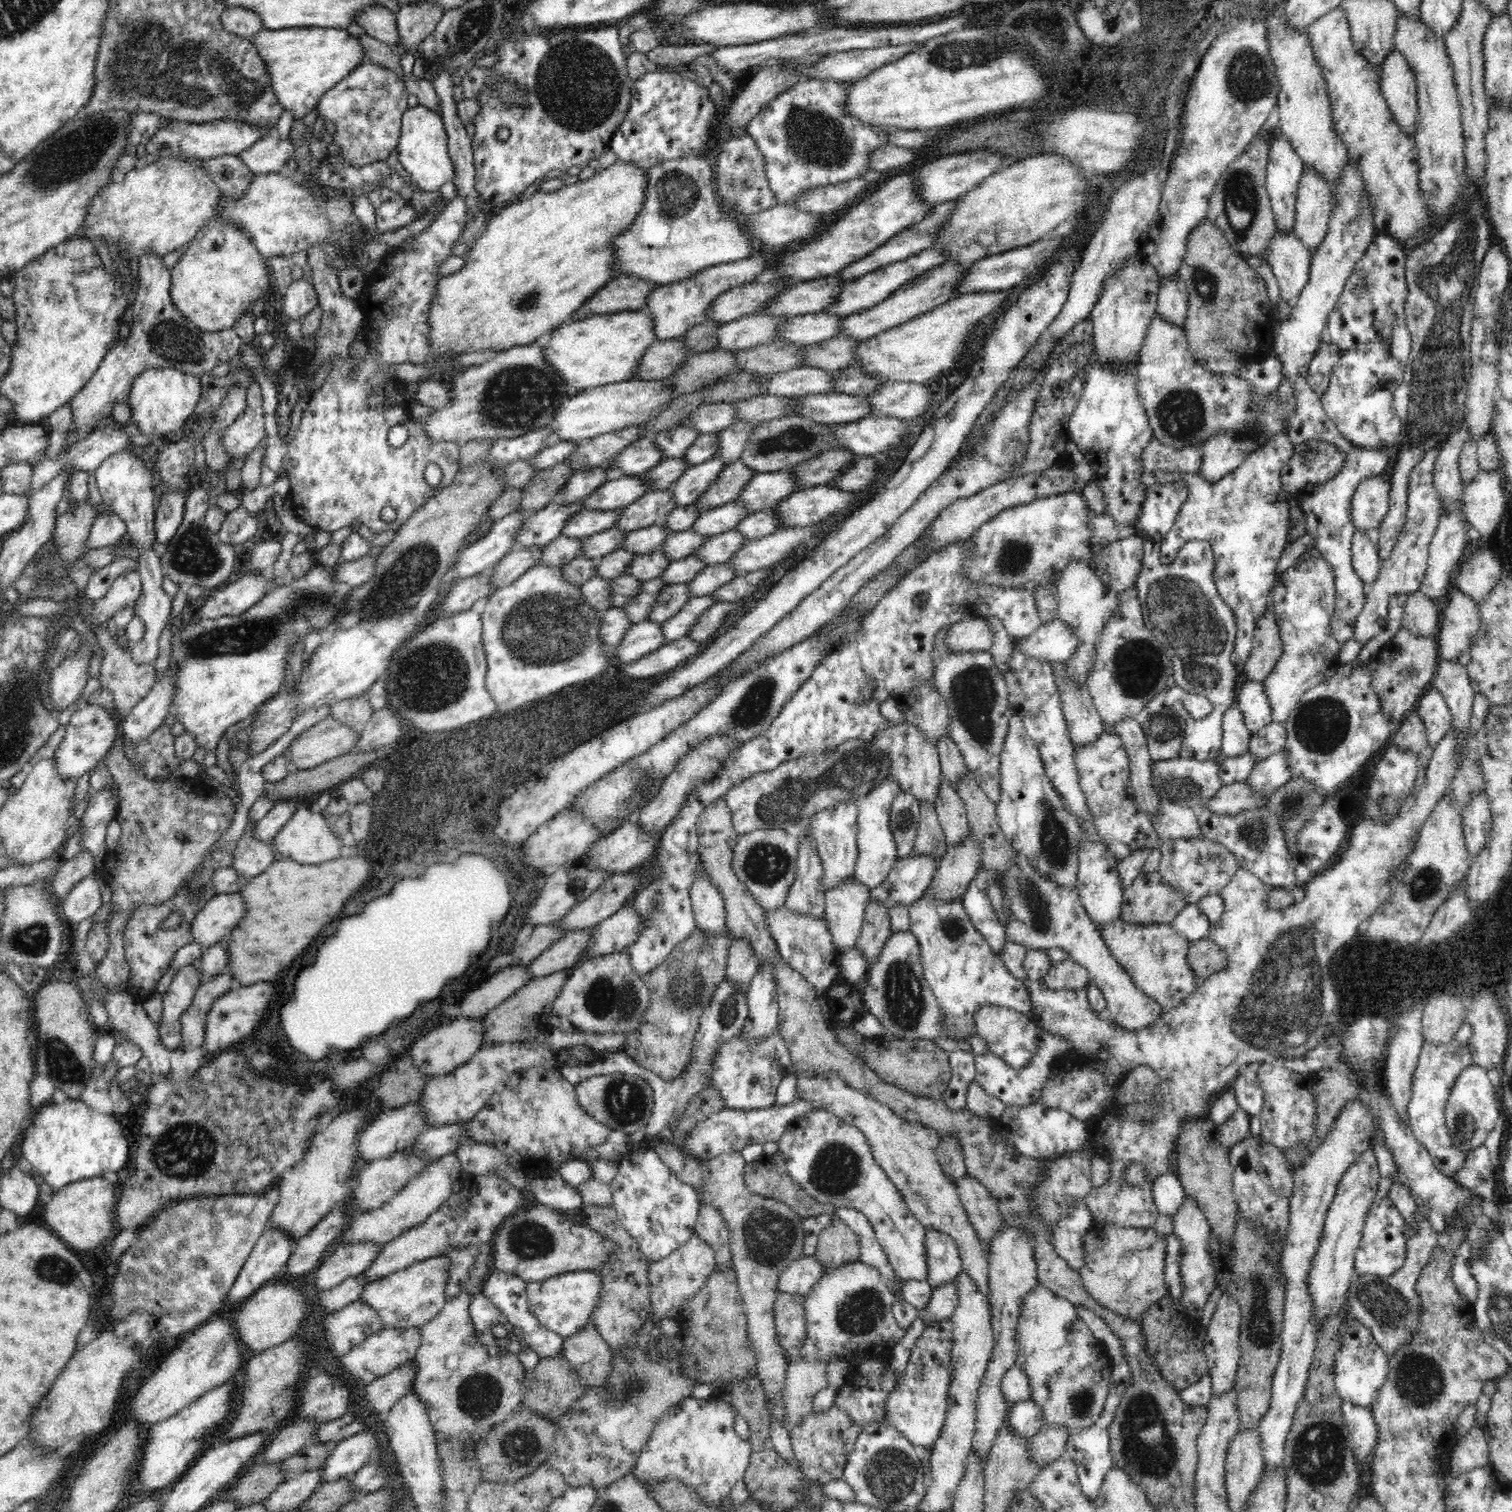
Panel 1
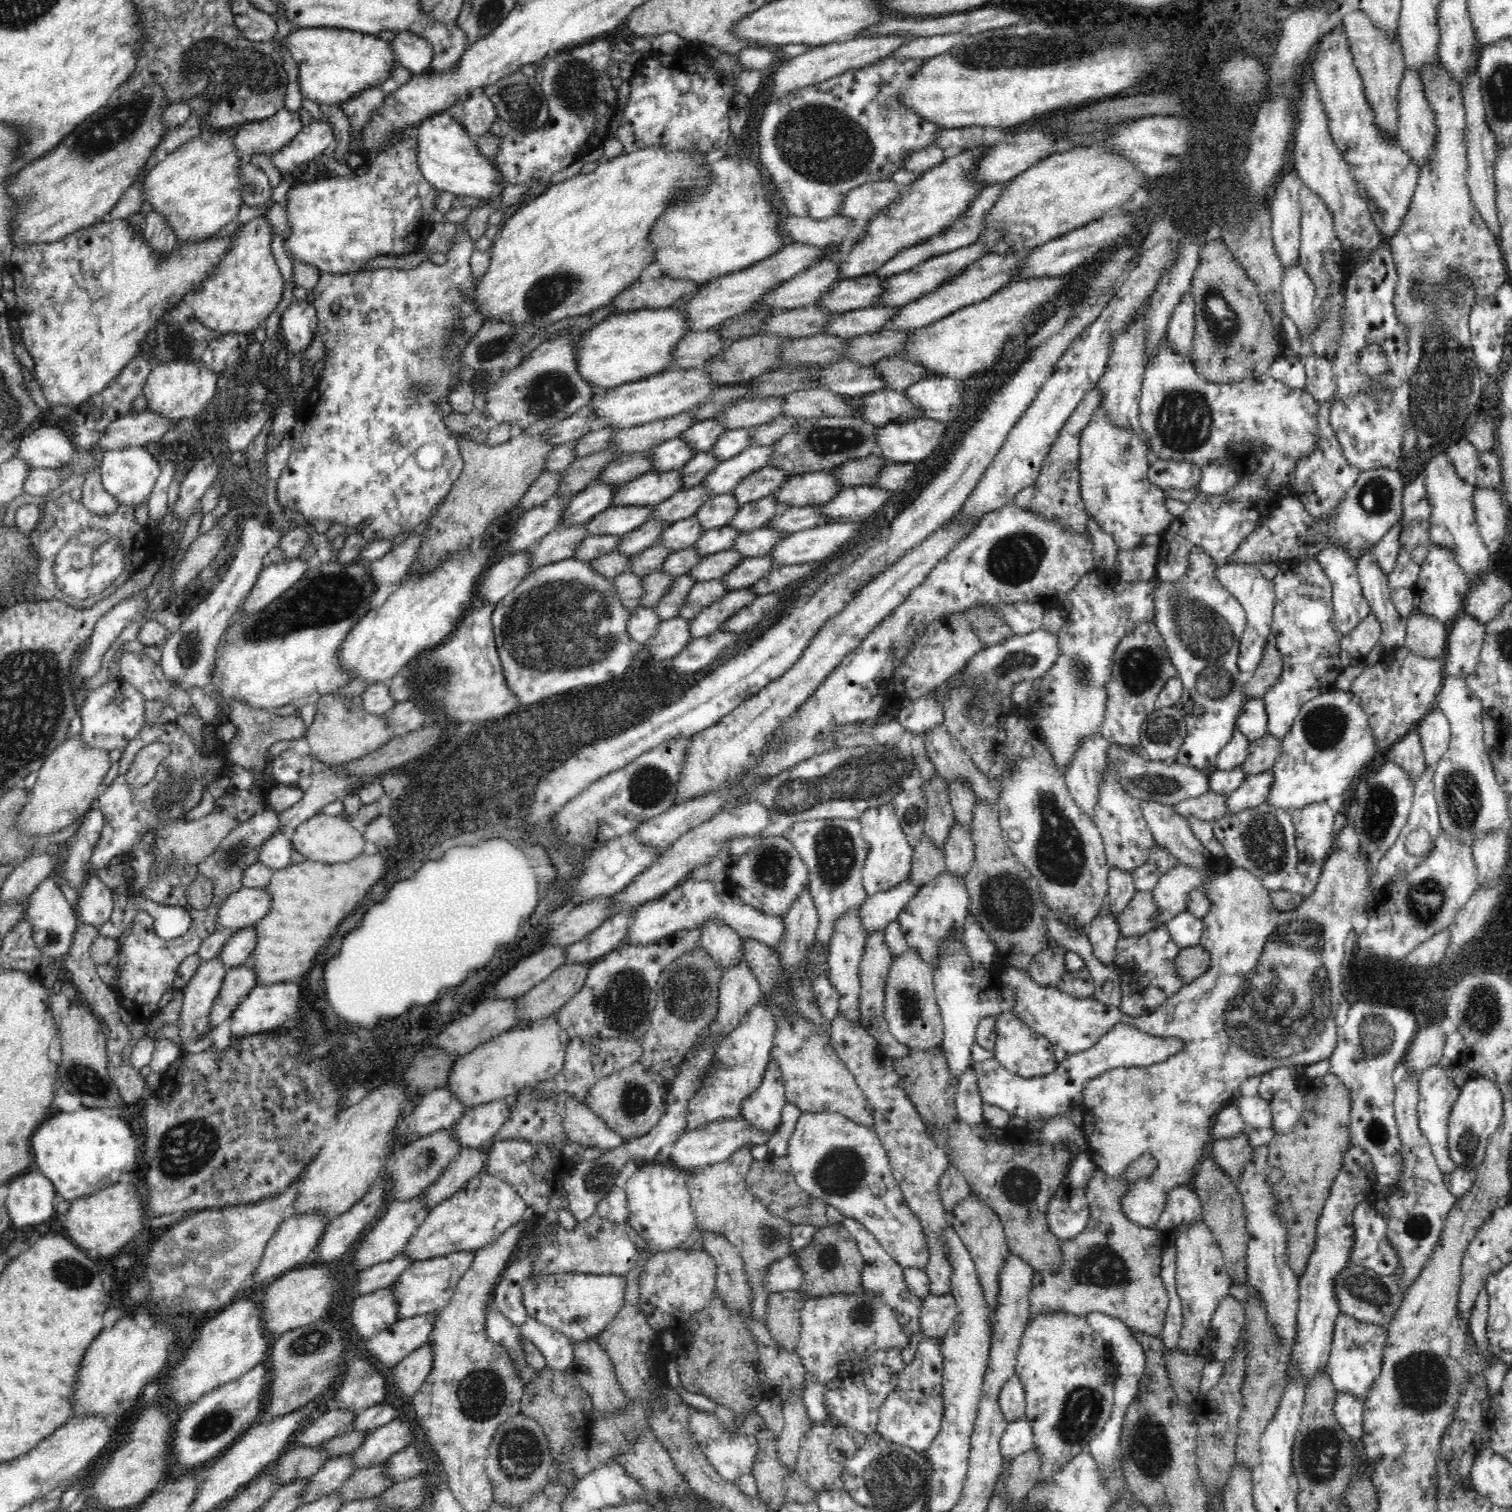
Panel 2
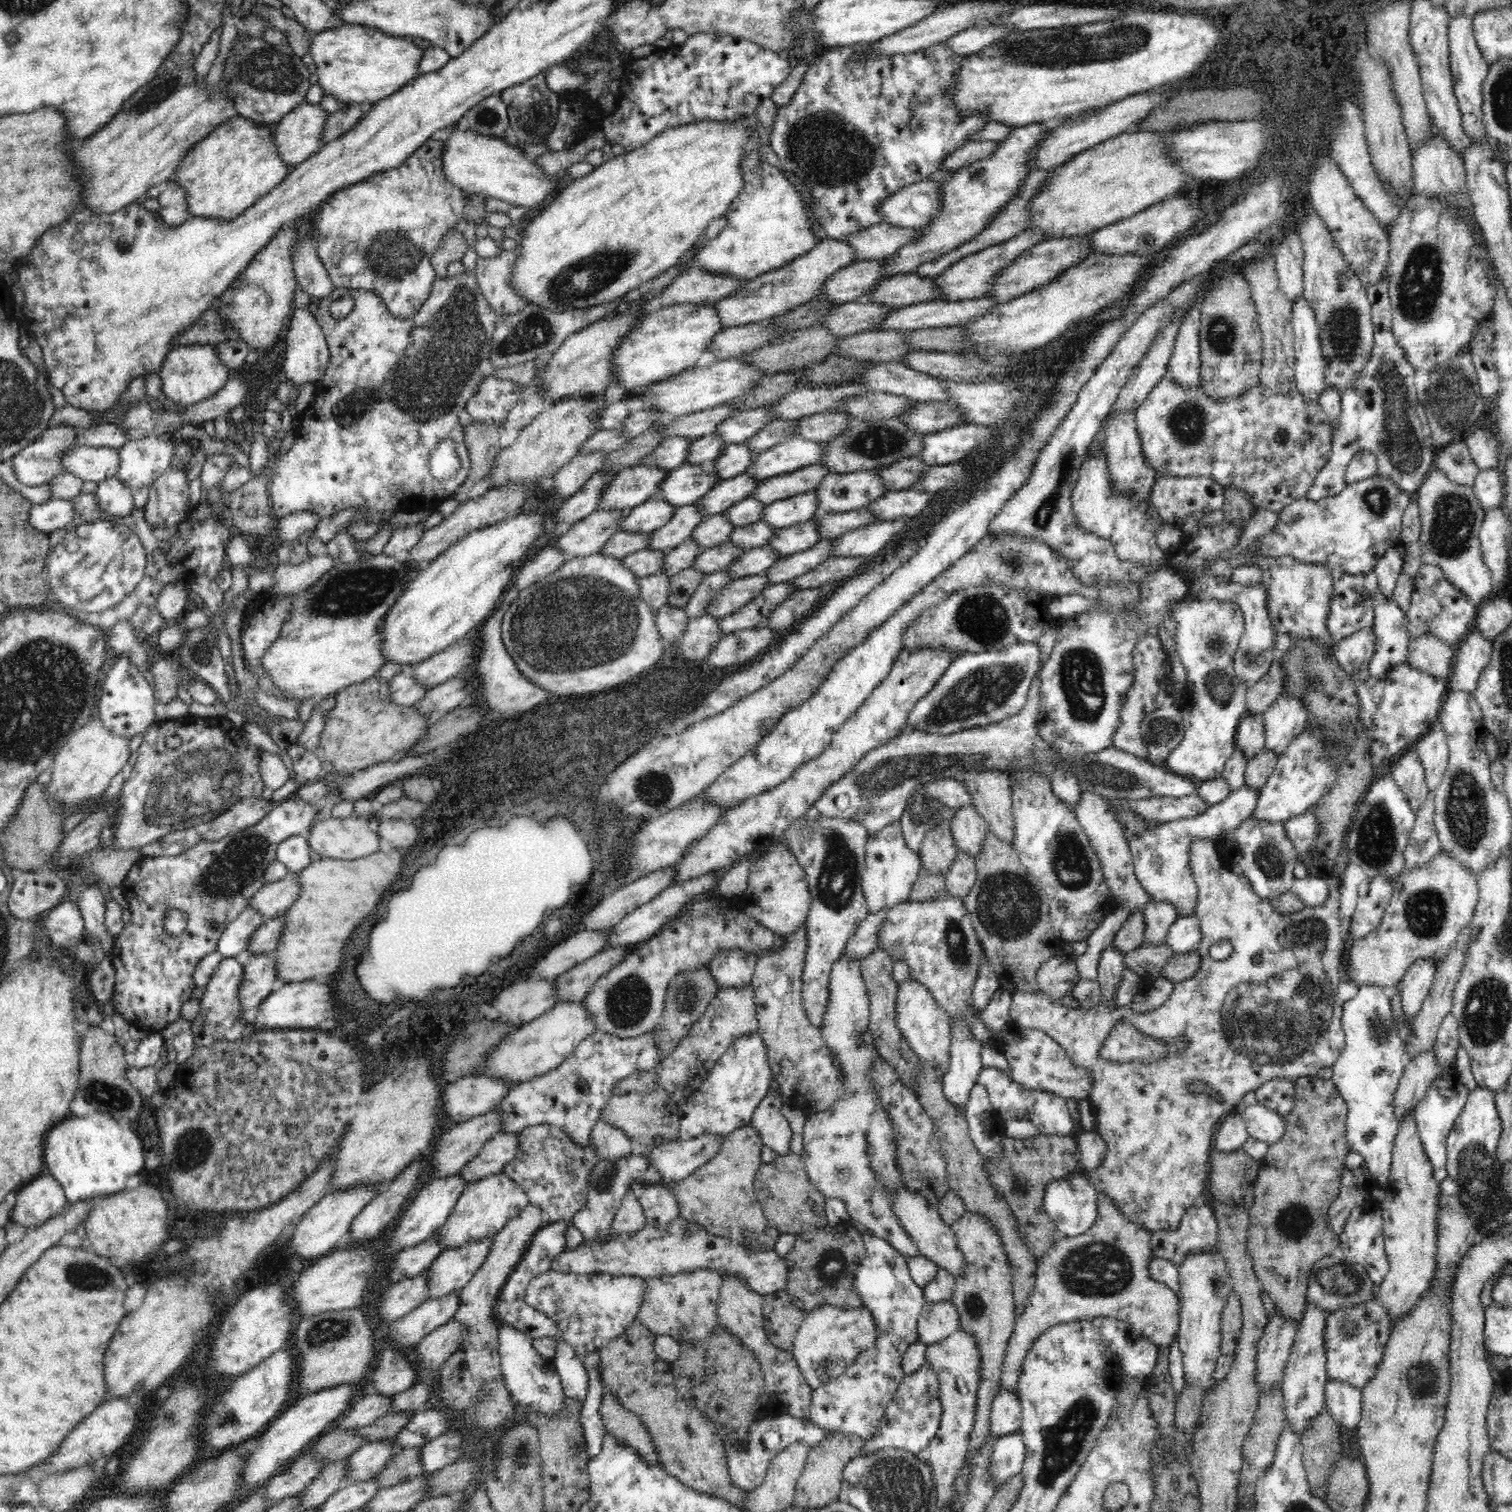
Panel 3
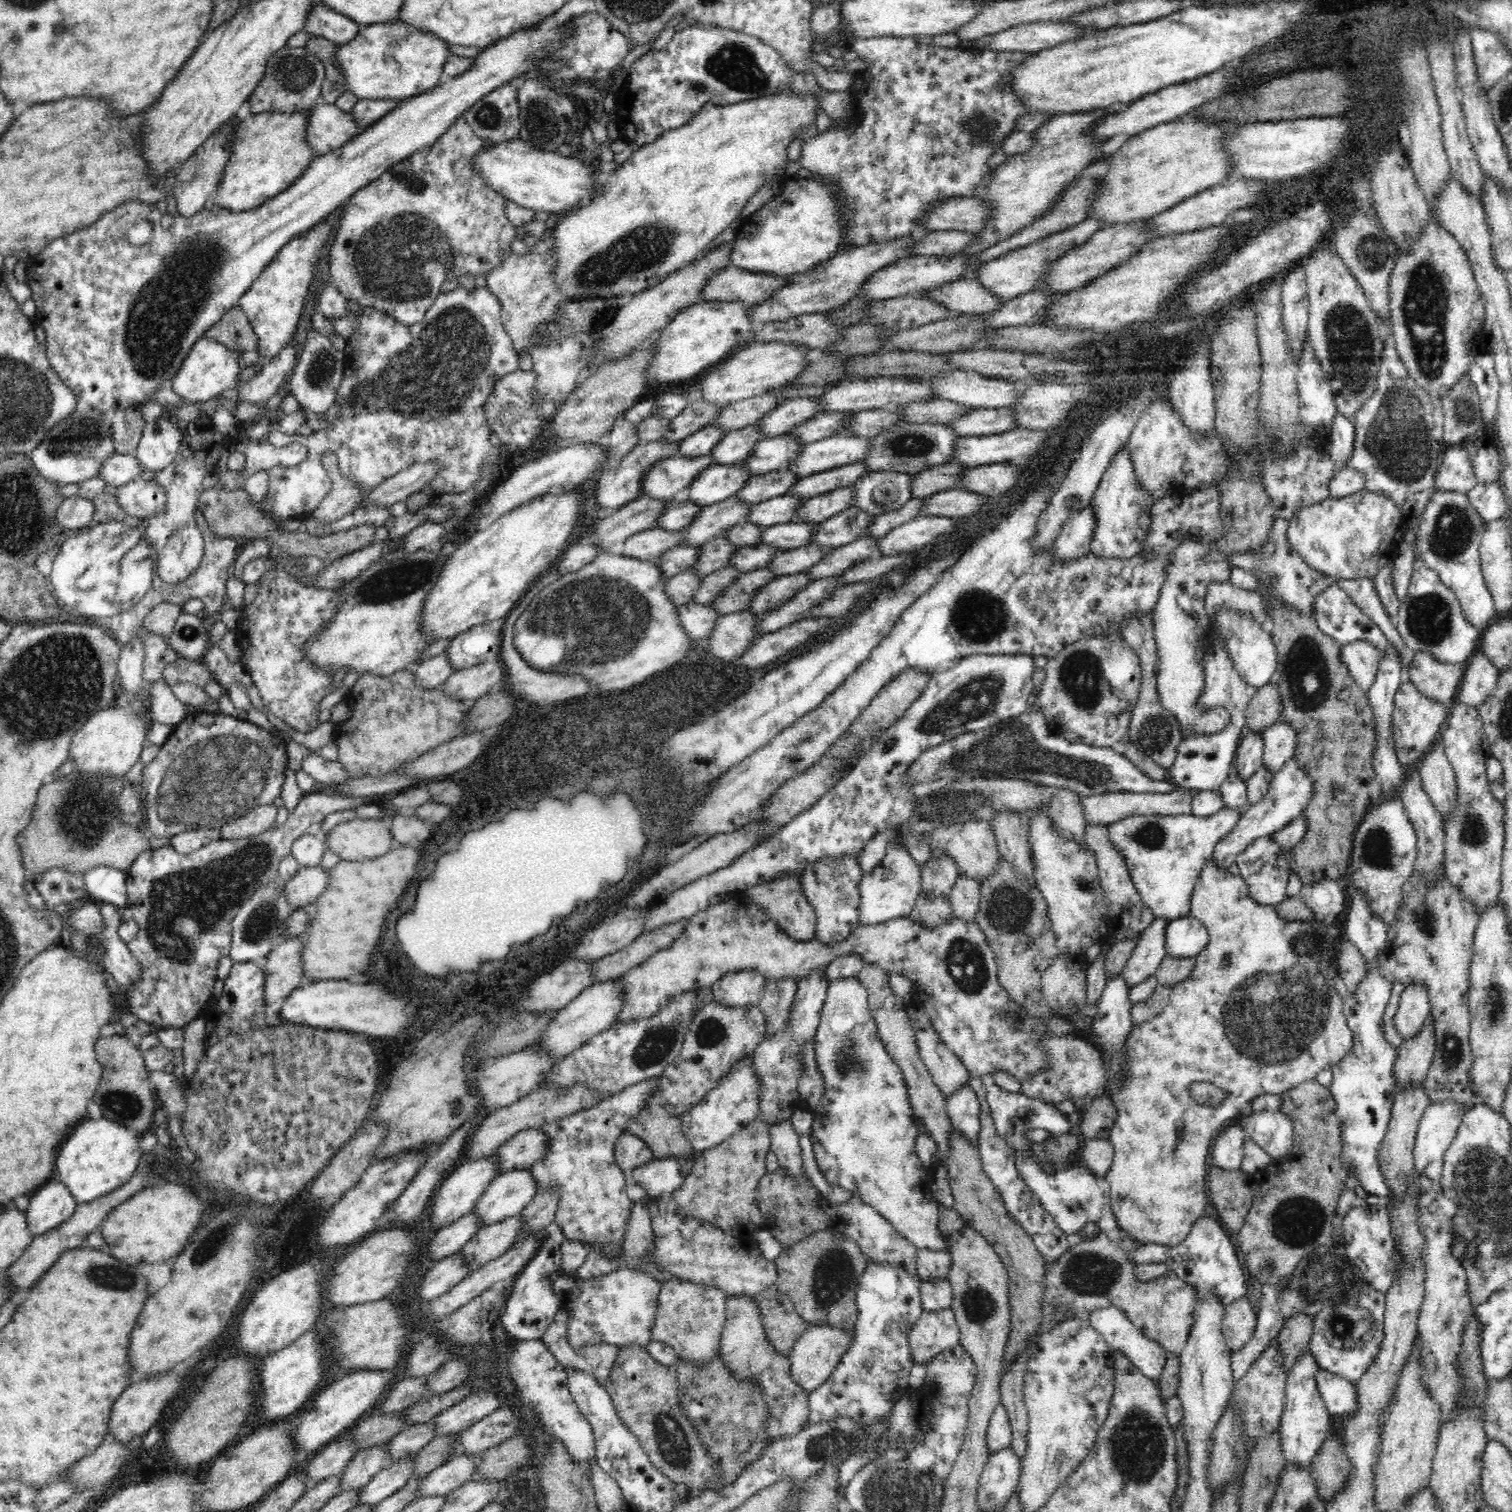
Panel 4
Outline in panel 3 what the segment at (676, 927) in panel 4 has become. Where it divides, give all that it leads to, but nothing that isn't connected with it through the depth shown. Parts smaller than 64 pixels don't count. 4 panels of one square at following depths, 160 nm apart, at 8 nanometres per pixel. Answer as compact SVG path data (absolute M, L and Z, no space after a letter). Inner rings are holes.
M634 945L606 948L602 952L580 962L574 968L560 974L556 980L558 1003L581 1002L594 987L596 980L618 966L626 953L633 951Z

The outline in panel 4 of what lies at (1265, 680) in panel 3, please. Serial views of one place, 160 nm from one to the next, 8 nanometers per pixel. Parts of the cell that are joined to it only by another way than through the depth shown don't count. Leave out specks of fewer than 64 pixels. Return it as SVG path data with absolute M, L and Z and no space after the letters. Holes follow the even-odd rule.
M1270 681L1250 699L1246 709L1246 725L1254 732L1263 730L1281 718L1282 701L1278 683Z

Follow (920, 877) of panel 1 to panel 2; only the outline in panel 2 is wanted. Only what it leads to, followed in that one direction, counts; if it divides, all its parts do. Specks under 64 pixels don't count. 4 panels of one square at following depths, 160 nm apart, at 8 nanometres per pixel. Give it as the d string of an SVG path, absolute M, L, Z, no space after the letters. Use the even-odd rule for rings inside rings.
M907 876L894 885L894 888L868 895L861 907L858 908L858 915L860 915L860 921L864 925L866 934L875 930L885 930L886 926L898 918L898 914L906 908L918 889L912 883L910 876Z

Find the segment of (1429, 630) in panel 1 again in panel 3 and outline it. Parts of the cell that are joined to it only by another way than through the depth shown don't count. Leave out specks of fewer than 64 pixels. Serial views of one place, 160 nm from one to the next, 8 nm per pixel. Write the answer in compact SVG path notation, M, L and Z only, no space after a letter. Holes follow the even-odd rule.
M1424 633L1410 639L1407 661L1414 665L1414 668L1448 682L1453 672L1455 651L1456 649L1450 644L1440 641L1430 633Z

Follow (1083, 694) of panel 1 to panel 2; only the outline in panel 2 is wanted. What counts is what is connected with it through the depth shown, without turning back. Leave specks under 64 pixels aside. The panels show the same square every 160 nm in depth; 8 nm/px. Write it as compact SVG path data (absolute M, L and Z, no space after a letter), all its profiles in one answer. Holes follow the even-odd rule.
M1100 733L1091 734L1077 744L1065 770L1065 782L1074 802L1093 820L1099 785L1106 768L1106 752L1111 742Z

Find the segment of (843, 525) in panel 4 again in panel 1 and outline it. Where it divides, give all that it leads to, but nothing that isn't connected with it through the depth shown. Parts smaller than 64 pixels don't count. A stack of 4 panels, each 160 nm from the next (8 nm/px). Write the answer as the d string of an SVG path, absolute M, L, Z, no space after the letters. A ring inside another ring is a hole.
M735 529L709 536L708 540L694 552L705 564L726 563L746 544L746 539Z

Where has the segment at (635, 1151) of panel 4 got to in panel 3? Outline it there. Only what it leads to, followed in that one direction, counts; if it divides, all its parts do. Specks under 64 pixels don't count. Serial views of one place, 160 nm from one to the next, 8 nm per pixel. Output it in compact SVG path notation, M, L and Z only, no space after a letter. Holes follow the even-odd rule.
M603 1121L596 1122L592 1127L589 1142L595 1146L600 1157L606 1157L612 1162L622 1155L633 1152L628 1135Z

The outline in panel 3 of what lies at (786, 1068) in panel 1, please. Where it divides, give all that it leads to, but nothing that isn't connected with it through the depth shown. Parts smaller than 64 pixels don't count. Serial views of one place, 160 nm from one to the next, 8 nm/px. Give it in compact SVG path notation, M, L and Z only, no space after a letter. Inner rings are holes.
M770 1087L761 1104L758 1104L758 1108L754 1110L751 1122L751 1125L759 1132L763 1144L772 1148L778 1155L791 1152L789 1144L792 1129L788 1119L782 1115L782 1099L782 1095Z

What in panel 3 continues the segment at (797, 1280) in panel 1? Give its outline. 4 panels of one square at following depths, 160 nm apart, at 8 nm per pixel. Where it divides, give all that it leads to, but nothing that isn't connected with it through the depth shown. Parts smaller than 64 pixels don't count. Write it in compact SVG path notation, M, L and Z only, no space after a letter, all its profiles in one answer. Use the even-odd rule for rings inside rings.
M678 1216L670 1226L644 1226L635 1233L612 1233L605 1239L582 1242L575 1248L566 1247L554 1258L550 1269L574 1274L609 1272L614 1276L662 1276L708 1268L742 1277L748 1287L762 1296L786 1289L788 1266L784 1257L774 1250L756 1252L728 1238L710 1234L703 1226Z

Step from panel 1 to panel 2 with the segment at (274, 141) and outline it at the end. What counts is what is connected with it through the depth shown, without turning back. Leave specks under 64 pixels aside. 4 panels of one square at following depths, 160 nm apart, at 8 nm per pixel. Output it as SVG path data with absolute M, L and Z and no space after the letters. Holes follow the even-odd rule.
M323 117L322 121L312 119L292 138L292 142L288 142L269 156L265 155L264 158L269 159L274 168L283 175L284 172L292 171L296 166L316 158L334 141L333 126L328 119L326 117Z

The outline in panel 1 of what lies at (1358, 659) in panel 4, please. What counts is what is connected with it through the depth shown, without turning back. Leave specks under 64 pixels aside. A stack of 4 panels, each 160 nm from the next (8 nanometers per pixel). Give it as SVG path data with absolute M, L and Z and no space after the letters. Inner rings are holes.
M1434 447L1430 449L1410 472L1406 525L1404 525L1400 536L1398 536L1398 542L1396 542L1392 554L1381 563L1374 582L1366 592L1366 602L1358 616L1354 636L1340 646L1339 657L1342 663L1351 663L1354 659L1358 659L1362 647L1371 638L1387 630L1387 612L1390 599L1397 594L1416 592L1420 588L1424 576L1426 576L1429 545L1432 538L1434 538L1435 530L1439 524L1439 517L1442 515L1440 514L1442 510L1441 500L1434 485L1434 464L1436 464L1438 452L1440 452L1440 448Z

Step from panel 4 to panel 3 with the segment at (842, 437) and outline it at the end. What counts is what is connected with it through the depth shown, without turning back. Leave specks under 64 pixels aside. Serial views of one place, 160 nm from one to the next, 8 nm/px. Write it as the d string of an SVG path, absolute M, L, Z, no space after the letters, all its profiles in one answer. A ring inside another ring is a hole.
M790 437L772 448L755 452L746 475L756 479L770 480L772 476L794 472L802 467L821 464L823 446L802 437Z

